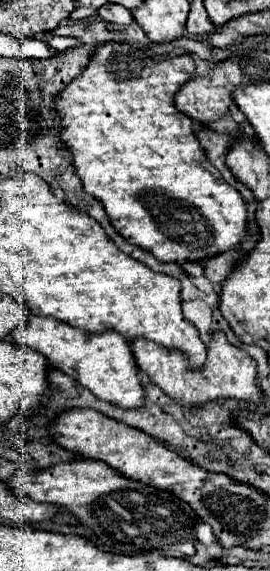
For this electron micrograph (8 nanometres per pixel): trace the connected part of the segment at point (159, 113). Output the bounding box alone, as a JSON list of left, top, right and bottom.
[53,42,247,264]

